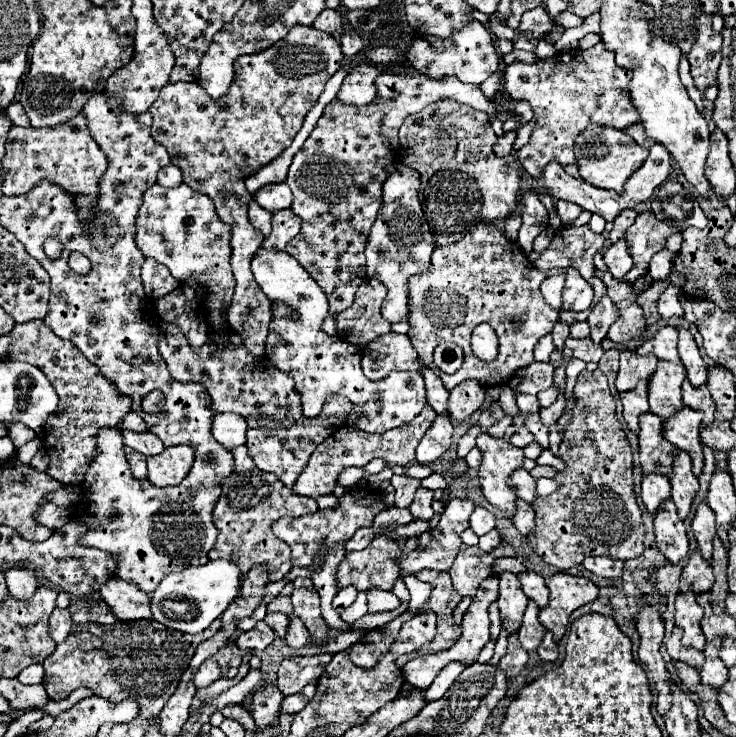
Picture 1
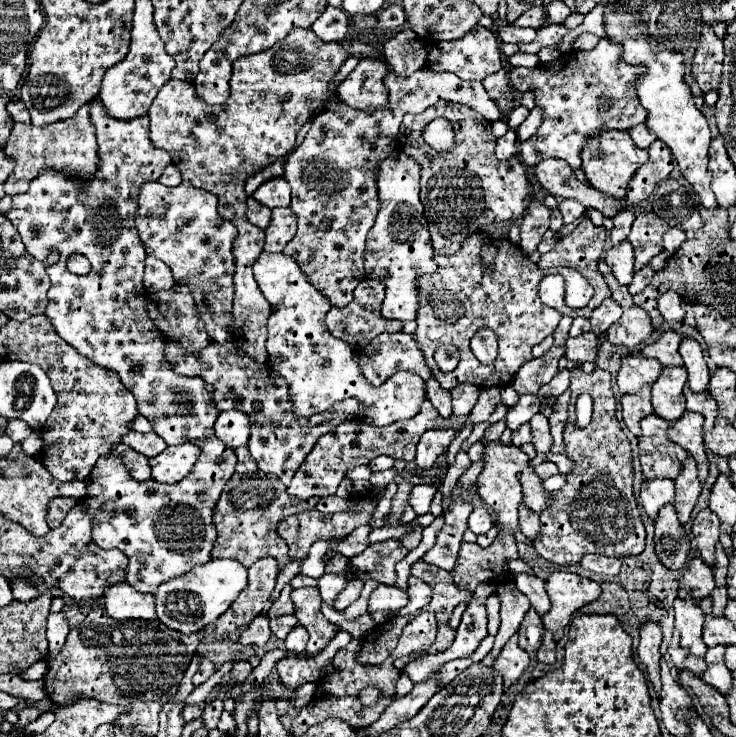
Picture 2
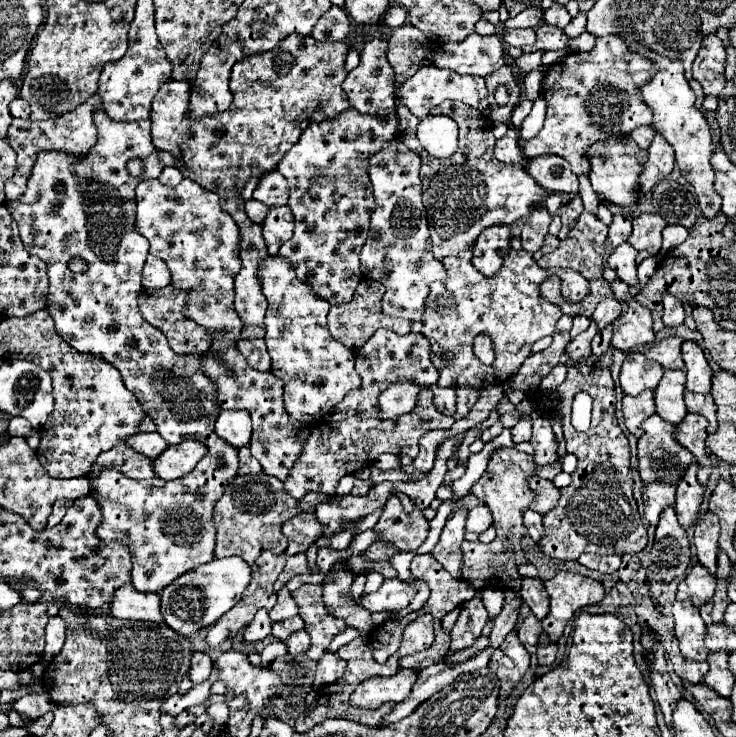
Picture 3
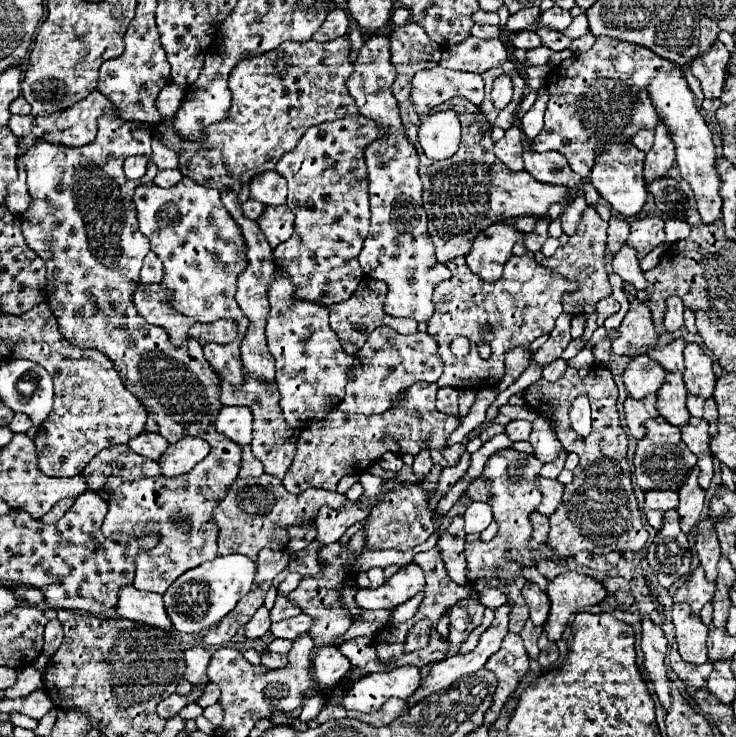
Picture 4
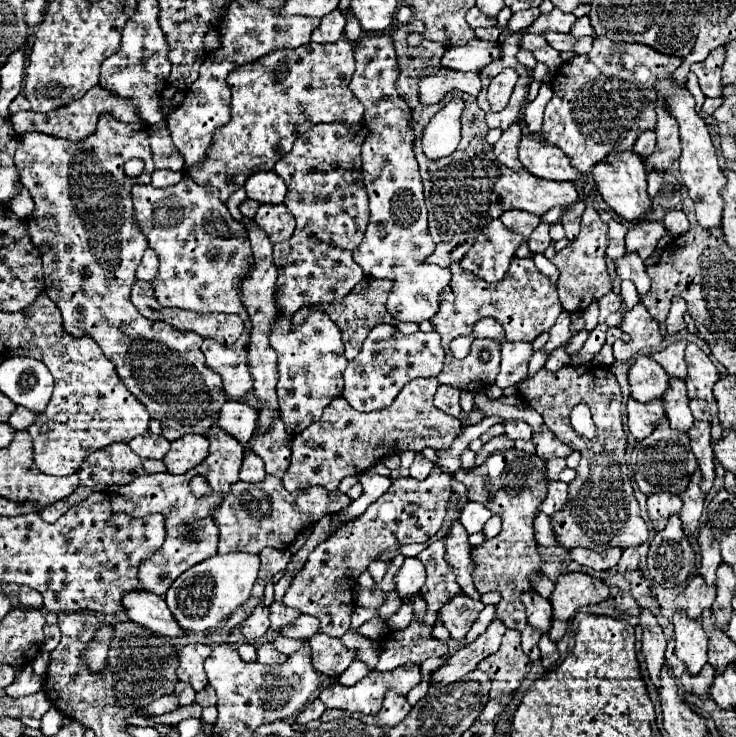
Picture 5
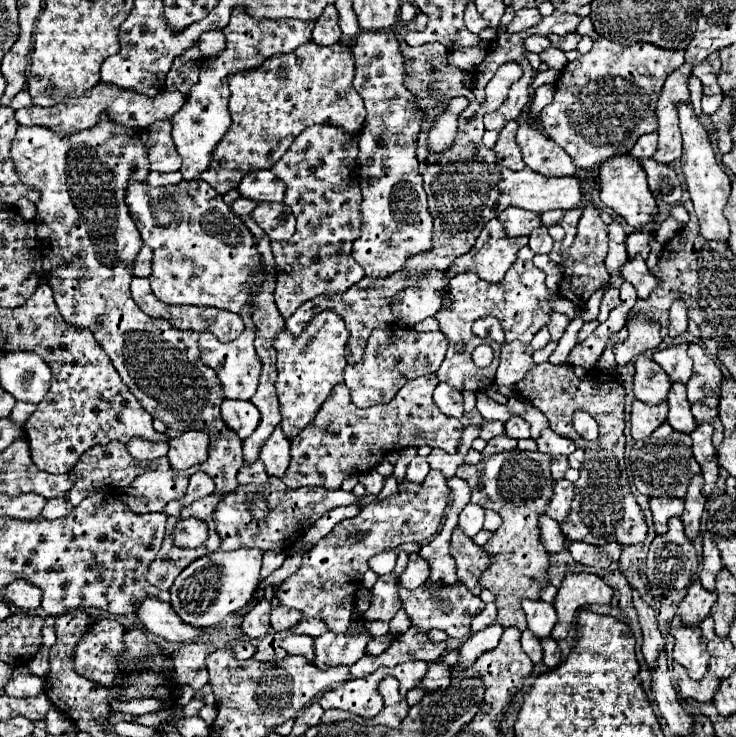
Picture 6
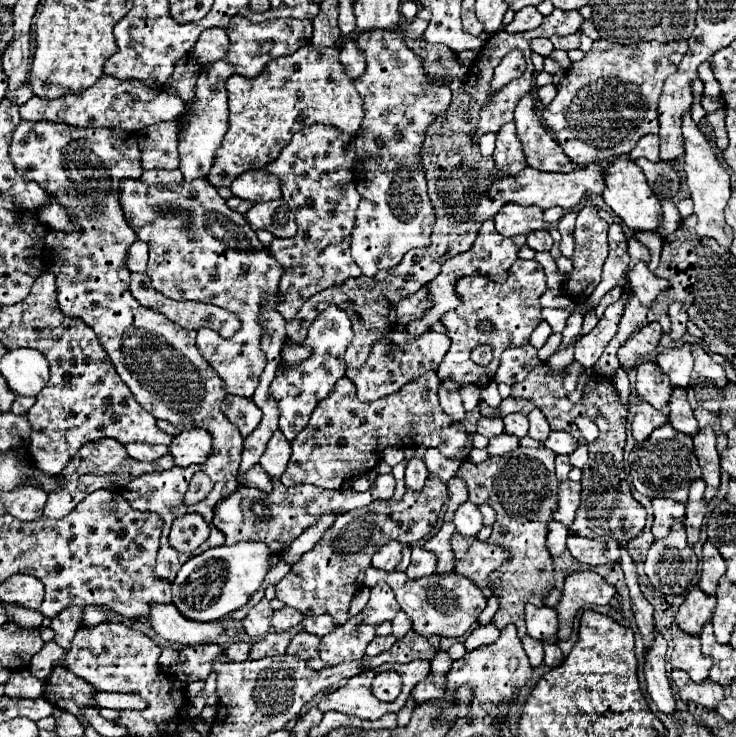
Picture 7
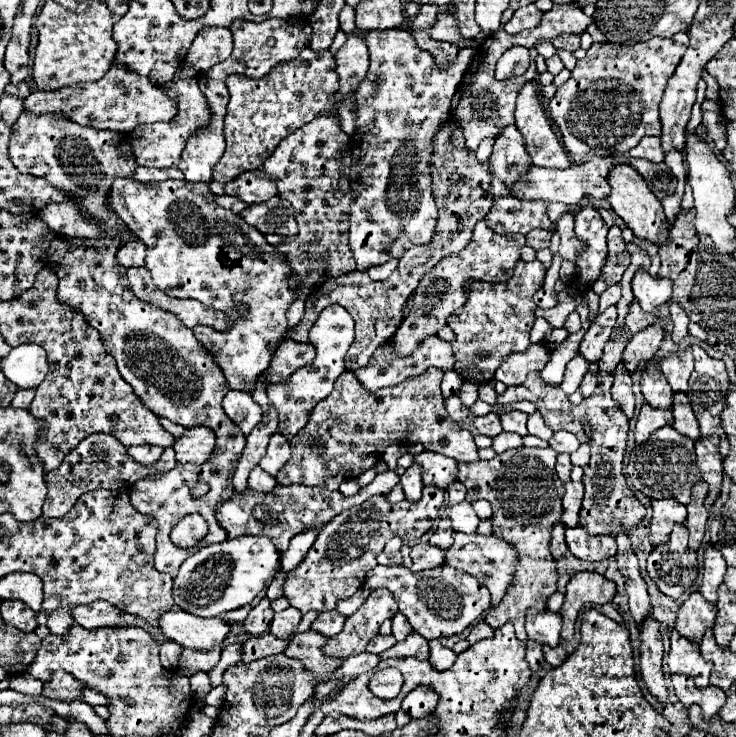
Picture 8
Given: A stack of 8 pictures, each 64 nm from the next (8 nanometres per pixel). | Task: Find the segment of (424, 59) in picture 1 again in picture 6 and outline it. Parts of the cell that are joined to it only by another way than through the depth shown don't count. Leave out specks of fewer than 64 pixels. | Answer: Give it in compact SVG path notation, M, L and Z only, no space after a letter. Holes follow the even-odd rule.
M480 44L478 48L460 48L460 50L452 50L448 54L448 62L456 68L462 68L462 70L470 72L484 60L486 54L488 54L486 44Z

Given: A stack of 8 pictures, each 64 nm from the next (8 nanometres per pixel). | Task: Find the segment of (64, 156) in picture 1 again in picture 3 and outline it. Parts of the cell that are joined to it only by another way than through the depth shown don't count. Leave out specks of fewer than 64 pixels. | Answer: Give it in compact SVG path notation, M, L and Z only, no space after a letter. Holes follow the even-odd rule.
M92 94L80 108L66 112L66 116L56 116L52 120L20 120L14 118L14 122L8 128L8 138L12 142L12 148L16 150L16 174L6 184L6 200L16 200L26 192L28 176L34 164L34 158L40 150L62 150L72 156L84 156L94 144L96 144L96 124L94 124L94 112L102 110L100 96Z

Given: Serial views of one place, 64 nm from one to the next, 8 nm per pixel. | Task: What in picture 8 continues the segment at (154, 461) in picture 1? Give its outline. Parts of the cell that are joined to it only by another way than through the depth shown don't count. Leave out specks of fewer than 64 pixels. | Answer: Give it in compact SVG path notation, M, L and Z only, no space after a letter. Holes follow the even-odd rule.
M206 426L188 428L180 438L176 438L176 444L174 444L176 460L180 464L186 464L186 462L204 464L212 456L214 448L216 448L216 436Z

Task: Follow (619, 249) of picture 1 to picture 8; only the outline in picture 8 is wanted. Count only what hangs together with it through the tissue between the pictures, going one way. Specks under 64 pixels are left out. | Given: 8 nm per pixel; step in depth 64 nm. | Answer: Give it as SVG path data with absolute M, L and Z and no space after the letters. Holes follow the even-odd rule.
M638 270L632 280L632 290L644 312L654 312L672 298L672 280L652 278L648 272Z

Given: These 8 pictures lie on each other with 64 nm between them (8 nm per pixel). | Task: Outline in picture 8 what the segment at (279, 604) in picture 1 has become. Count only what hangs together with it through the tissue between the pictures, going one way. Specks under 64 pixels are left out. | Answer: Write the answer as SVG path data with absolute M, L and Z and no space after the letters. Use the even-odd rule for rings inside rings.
M288 608L280 614L274 614L274 620L270 624L270 632L280 640L290 640L300 624L300 618L302 618L302 614L296 608Z

